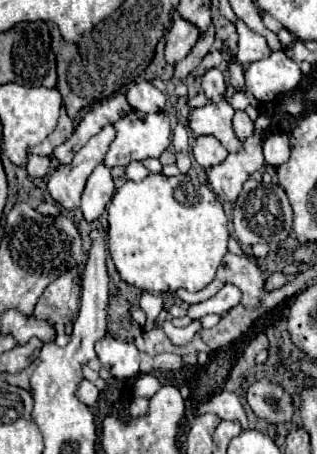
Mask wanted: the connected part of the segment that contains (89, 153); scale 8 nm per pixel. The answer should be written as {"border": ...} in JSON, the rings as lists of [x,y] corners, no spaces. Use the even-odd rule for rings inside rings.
{"border":[[[113,123],[105,125],[97,135],[93,135],[81,147],[81,151],[73,157],[71,165],[57,167],[53,171],[53,175],[47,183],[47,189],[59,205],[63,205],[69,211],[73,211],[79,205],[87,177],[91,175],[91,171],[97,167],[97,163],[101,163],[101,159],[109,151],[109,145],[113,143],[115,135],[117,135],[115,125]]]}

